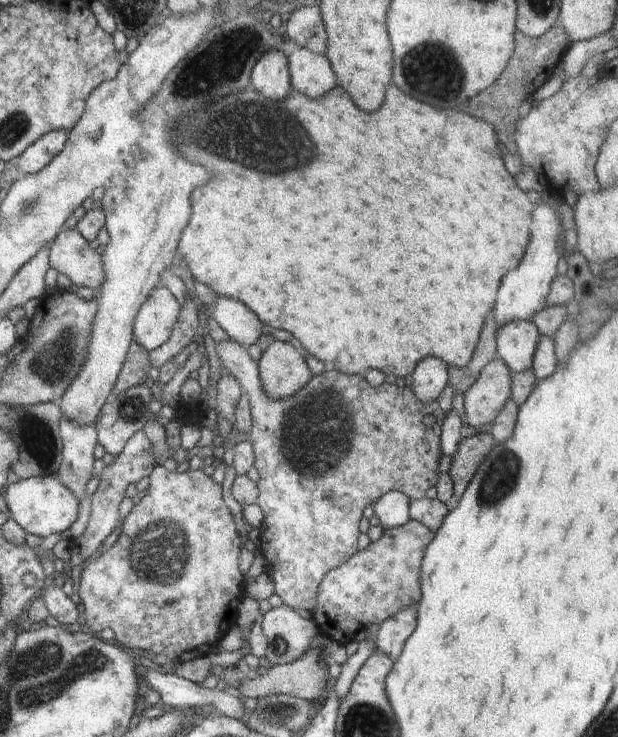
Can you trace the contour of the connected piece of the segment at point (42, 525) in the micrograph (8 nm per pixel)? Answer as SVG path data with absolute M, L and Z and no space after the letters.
M56 475L20 479L18 482L8 485L3 496L11 518L28 534L35 534L43 538L50 534L60 534L64 530L68 530L78 518L80 501L69 488L66 488L66 485L57 479Z

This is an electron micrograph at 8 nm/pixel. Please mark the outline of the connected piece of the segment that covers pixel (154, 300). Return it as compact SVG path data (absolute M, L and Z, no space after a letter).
M158 286L136 313L133 340L152 353L171 338L181 307L166 286Z

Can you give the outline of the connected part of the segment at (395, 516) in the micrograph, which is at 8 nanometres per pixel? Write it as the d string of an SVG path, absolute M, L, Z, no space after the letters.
M388 491L373 504L384 529L406 524L411 519L409 499L403 492Z

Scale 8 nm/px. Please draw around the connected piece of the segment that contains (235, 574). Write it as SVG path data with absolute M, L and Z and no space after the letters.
M155 464L149 476L149 487L141 494L141 500L132 507L129 516L123 520L122 531L119 537L108 550L98 559L90 562L81 573L79 596L81 598L81 612L86 618L86 626L93 634L102 632L104 628L111 628L115 632L114 641L122 648L131 651L135 649L150 650L154 654L164 654L172 658L173 662L186 662L206 656L216 648L224 635L234 626L238 620L238 605L244 599L245 579L238 569L238 558L240 556L241 536L236 529L236 522L222 499L222 485L216 483L212 477L207 476L202 469L192 471L185 468L184 472L178 474L175 471L168 472L162 465Z

